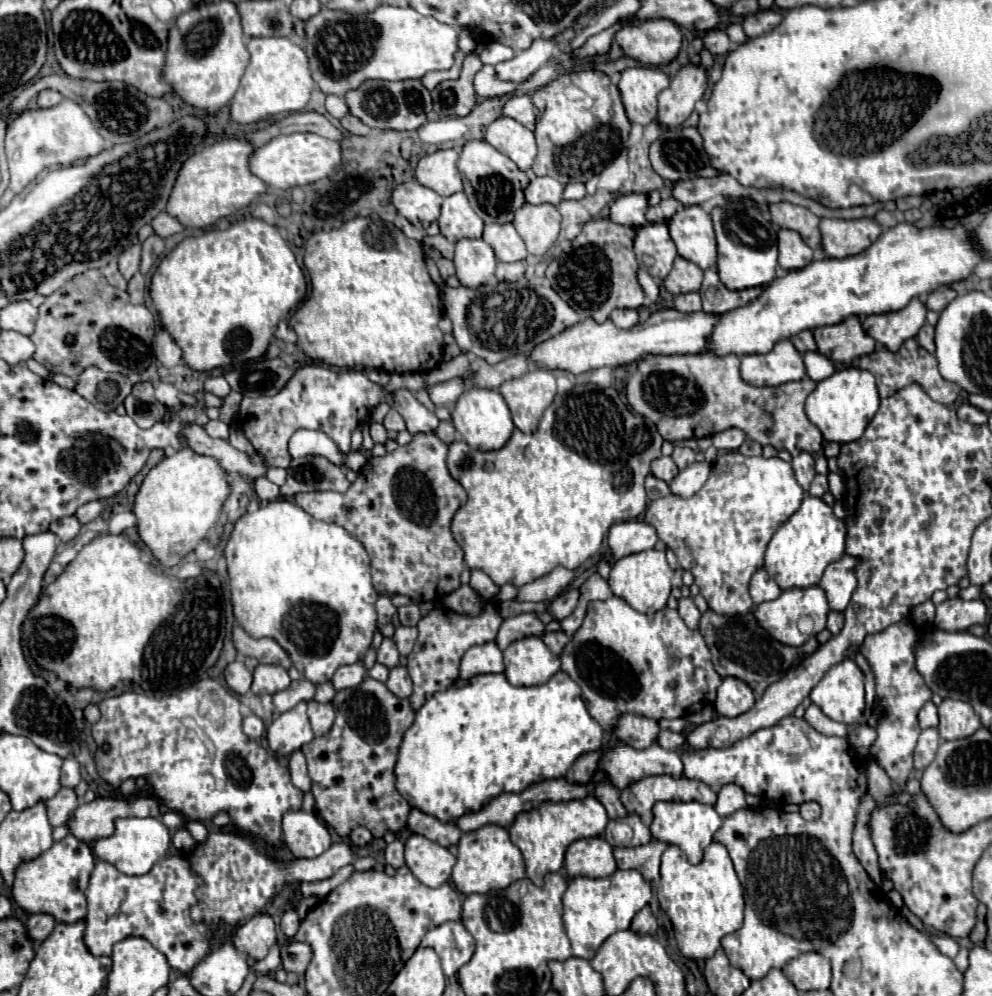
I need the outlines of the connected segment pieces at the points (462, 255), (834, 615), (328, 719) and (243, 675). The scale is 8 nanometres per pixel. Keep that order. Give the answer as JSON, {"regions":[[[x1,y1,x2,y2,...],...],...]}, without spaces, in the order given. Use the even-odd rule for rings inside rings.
{"regions":[[[460,239,456,241,456,275,464,287,480,287,490,281,496,269,496,257,492,247,484,239]],[[830,611,828,613,828,631,830,633,838,633,844,625,844,615,838,613,838,611]],[[308,701,308,719,310,719,314,735,322,737,334,725,334,707,332,707,332,703,322,705,322,703,316,703,316,701]],[[232,661,226,671,226,683,228,687,238,693,238,695,244,695,246,691,250,691,250,685,252,685,252,673,246,669,246,665,242,661]]]}

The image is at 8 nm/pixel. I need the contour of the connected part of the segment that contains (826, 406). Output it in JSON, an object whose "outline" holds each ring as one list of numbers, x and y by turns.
{"outline":[[858,367,838,369,828,379,820,381,816,389,806,399,806,415,808,419,822,431,824,441,850,443,862,437,866,425,872,421,880,405,876,381,872,373]]}

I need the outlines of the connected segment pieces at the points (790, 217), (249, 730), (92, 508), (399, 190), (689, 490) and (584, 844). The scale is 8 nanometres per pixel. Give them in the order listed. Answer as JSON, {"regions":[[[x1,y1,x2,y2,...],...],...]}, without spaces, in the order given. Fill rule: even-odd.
{"regions":[[[774,203,770,205,770,215,778,227,798,231,810,249,822,249,820,219,812,211,792,203]],[[248,715,248,717,244,717,244,721,242,721,242,729,244,729,244,733,246,733,248,737,260,739,262,729,264,729,264,723,262,723,256,715]],[[90,501,90,503,82,505,82,507,76,511,76,519,78,519,82,525,86,525,86,523,90,523,92,519,96,519,100,513,102,513,102,503,100,503,100,501]],[[406,181,392,191,392,203,410,223,426,227,440,217,442,197,418,181]],[[706,461,692,463,672,479,670,493,678,497,692,497,702,489,708,475,710,475,710,465]],[[602,837,574,841,566,851,564,867,568,871,568,877,608,877,618,869,614,847,608,845,608,841,604,841]]]}

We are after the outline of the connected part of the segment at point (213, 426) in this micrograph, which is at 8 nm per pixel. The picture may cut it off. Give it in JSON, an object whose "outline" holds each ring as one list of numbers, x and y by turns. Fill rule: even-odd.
{"outline":[[218,419,218,421,208,421,208,423,204,425,204,429,206,429,206,433,208,433,210,437,228,439,228,425,226,425,226,423,222,423,220,419]]}

